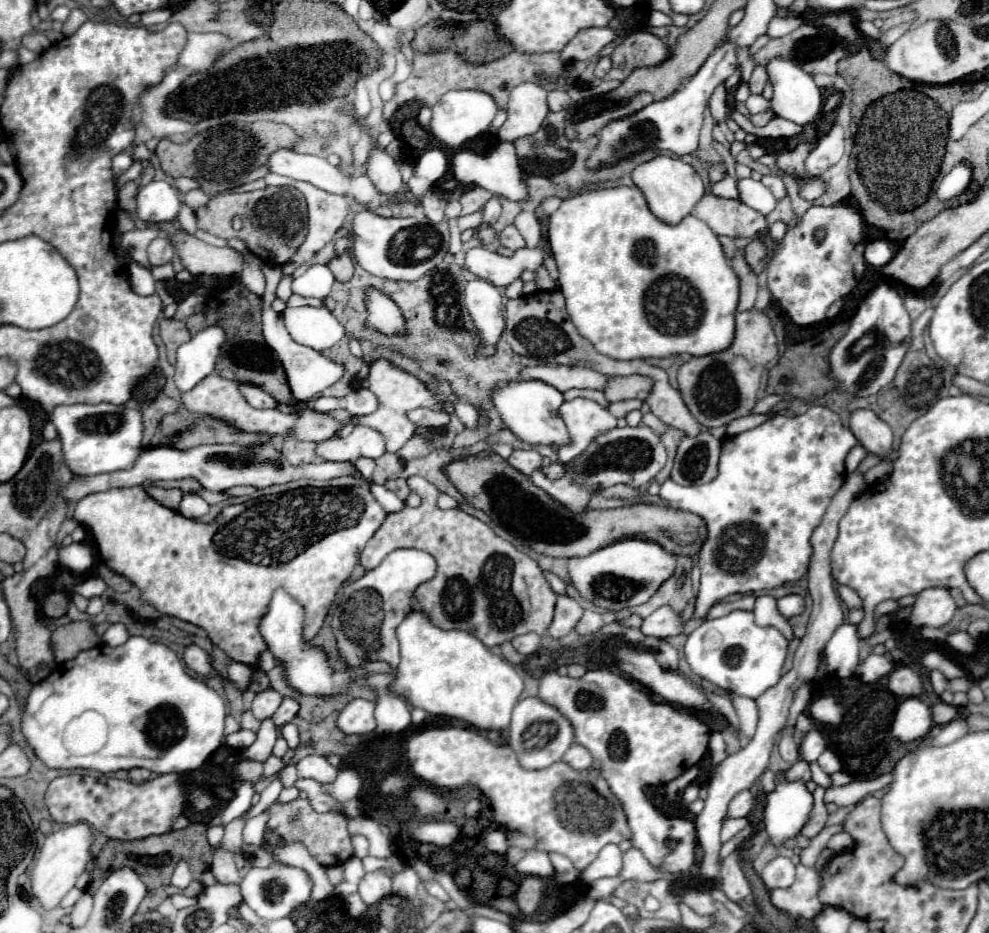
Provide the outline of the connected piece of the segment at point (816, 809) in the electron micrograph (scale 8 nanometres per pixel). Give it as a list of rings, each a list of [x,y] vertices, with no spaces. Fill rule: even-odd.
[[[817,786],[815,792],[813,792],[813,810],[809,814],[807,824],[803,826],[803,834],[807,838],[817,836],[817,832],[825,826],[825,820],[829,816],[827,814],[827,808],[825,808],[825,802],[823,802],[823,792],[825,792],[825,788],[821,788],[821,786]]]

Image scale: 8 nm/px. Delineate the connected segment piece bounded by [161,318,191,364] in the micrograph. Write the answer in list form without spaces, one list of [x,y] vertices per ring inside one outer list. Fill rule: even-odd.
[[[163,318],[163,320],[161,320],[161,338],[163,338],[163,342],[165,342],[167,360],[169,360],[171,364],[175,364],[175,352],[177,352],[179,344],[183,344],[183,340],[189,340],[191,334],[189,334],[185,322],[171,320],[171,318]]]

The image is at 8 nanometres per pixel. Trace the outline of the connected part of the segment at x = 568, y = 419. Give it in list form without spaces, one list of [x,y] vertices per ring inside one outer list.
[[[585,398],[563,402],[559,408],[559,416],[569,430],[569,444],[551,446],[551,448],[557,452],[559,462],[563,464],[579,456],[597,436],[617,426],[617,418],[611,416],[607,408]]]

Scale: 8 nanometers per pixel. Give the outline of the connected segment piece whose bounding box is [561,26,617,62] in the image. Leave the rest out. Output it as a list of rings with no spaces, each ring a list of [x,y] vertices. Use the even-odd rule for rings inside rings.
[[[609,26],[579,30],[577,36],[571,40],[571,44],[567,44],[567,48],[561,50],[561,56],[565,56],[563,62],[569,62],[571,56],[573,60],[591,60],[593,56],[597,56],[597,52],[603,46],[607,46],[615,38],[617,38],[617,32],[611,30]]]

